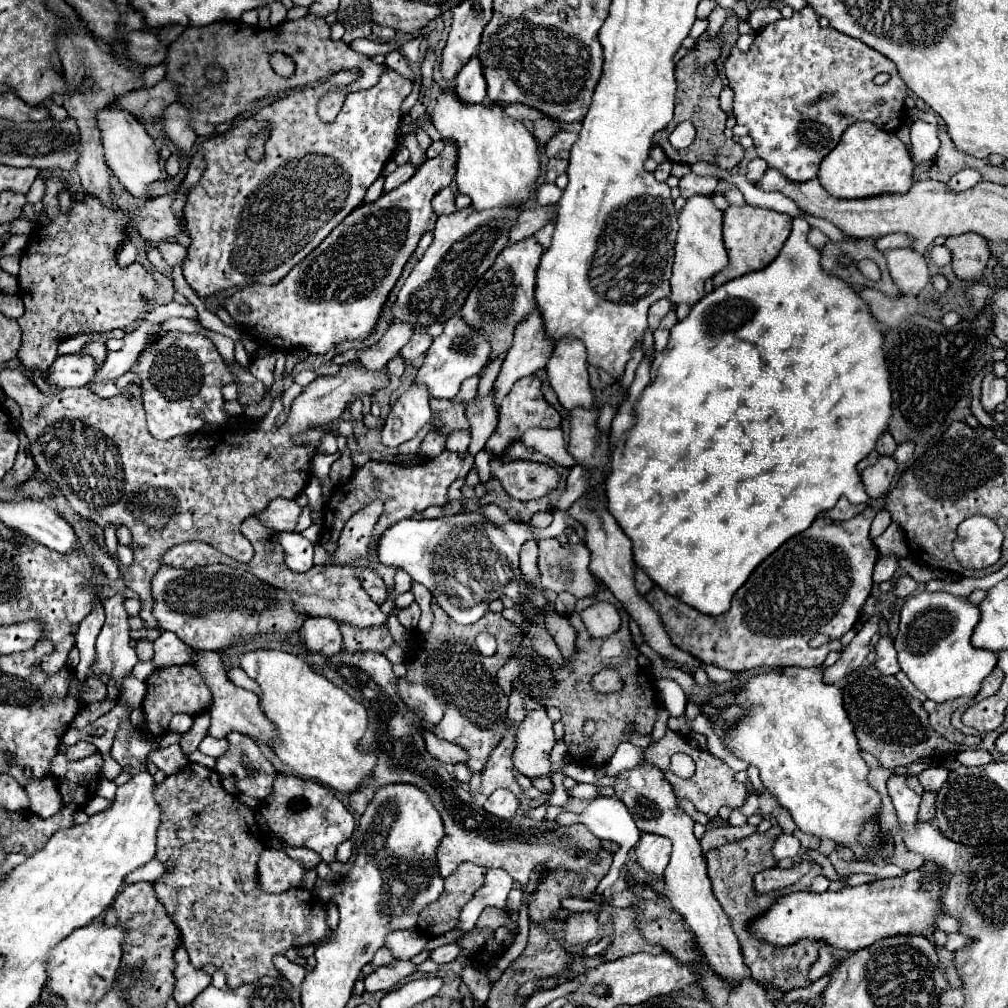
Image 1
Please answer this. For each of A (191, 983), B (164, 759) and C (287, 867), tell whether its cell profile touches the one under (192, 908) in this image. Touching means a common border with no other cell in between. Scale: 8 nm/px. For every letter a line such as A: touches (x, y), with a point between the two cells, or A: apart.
A: touches (189, 958)
B: touches (180, 769)
C: touches (259, 880)

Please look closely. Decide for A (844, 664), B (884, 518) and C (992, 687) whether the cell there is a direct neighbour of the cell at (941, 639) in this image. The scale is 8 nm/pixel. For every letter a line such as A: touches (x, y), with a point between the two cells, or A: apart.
A: apart
B: apart
C: touches (984, 679)

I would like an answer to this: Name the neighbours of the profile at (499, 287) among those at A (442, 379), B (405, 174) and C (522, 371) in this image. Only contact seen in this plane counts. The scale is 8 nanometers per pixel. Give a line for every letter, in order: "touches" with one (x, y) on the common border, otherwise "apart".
A: touches (481, 333)
B: apart
C: touches (516, 327)

